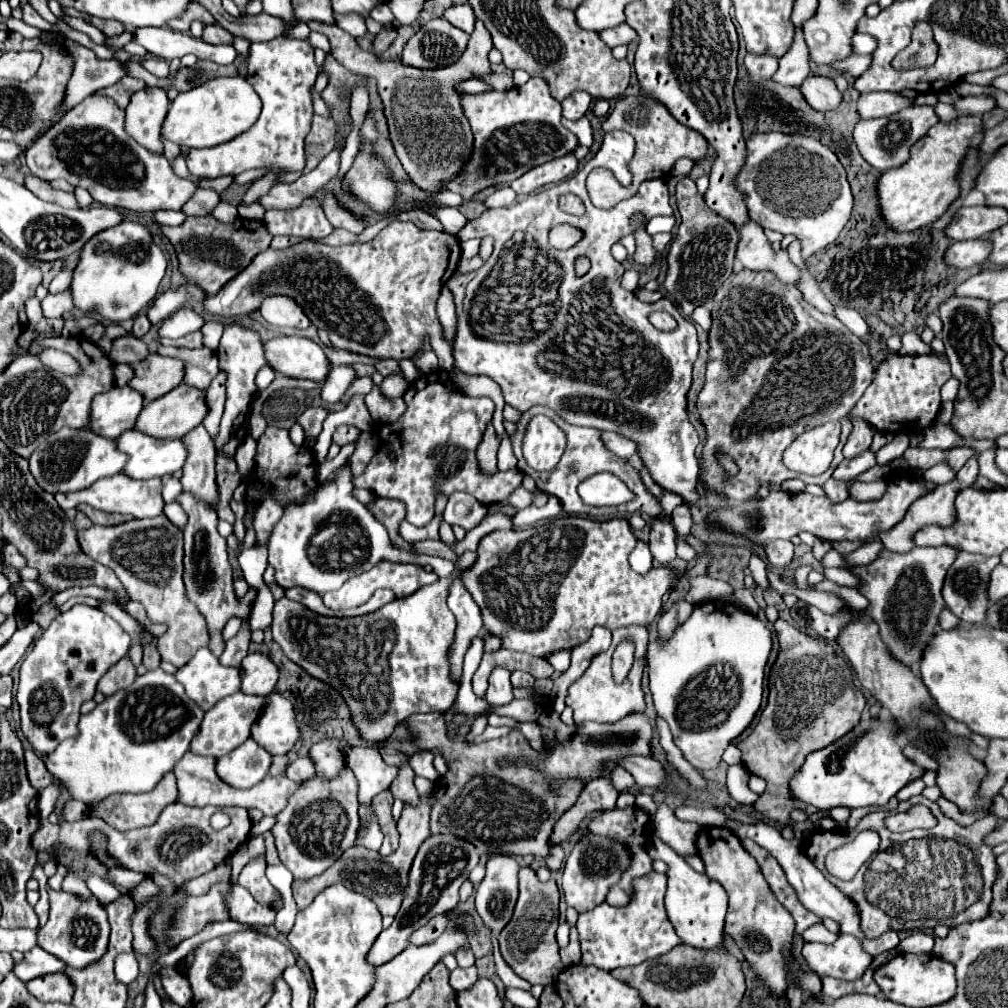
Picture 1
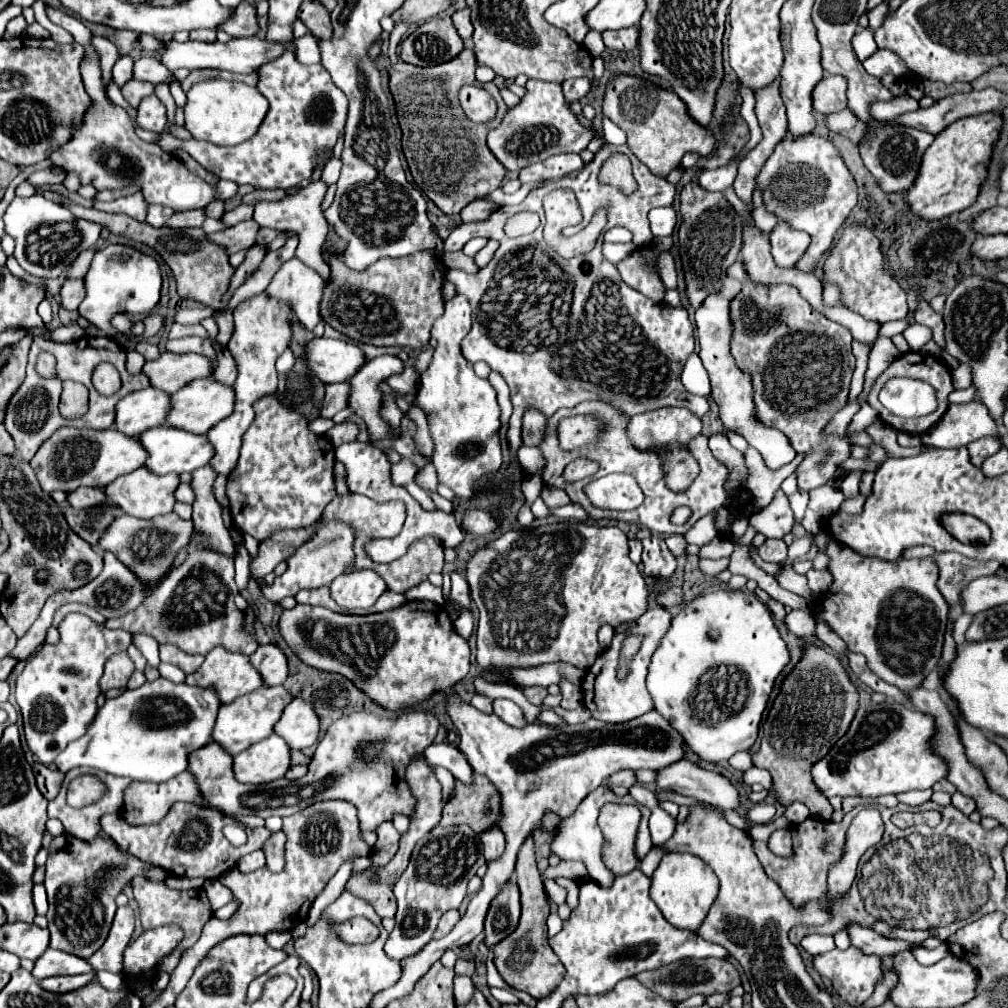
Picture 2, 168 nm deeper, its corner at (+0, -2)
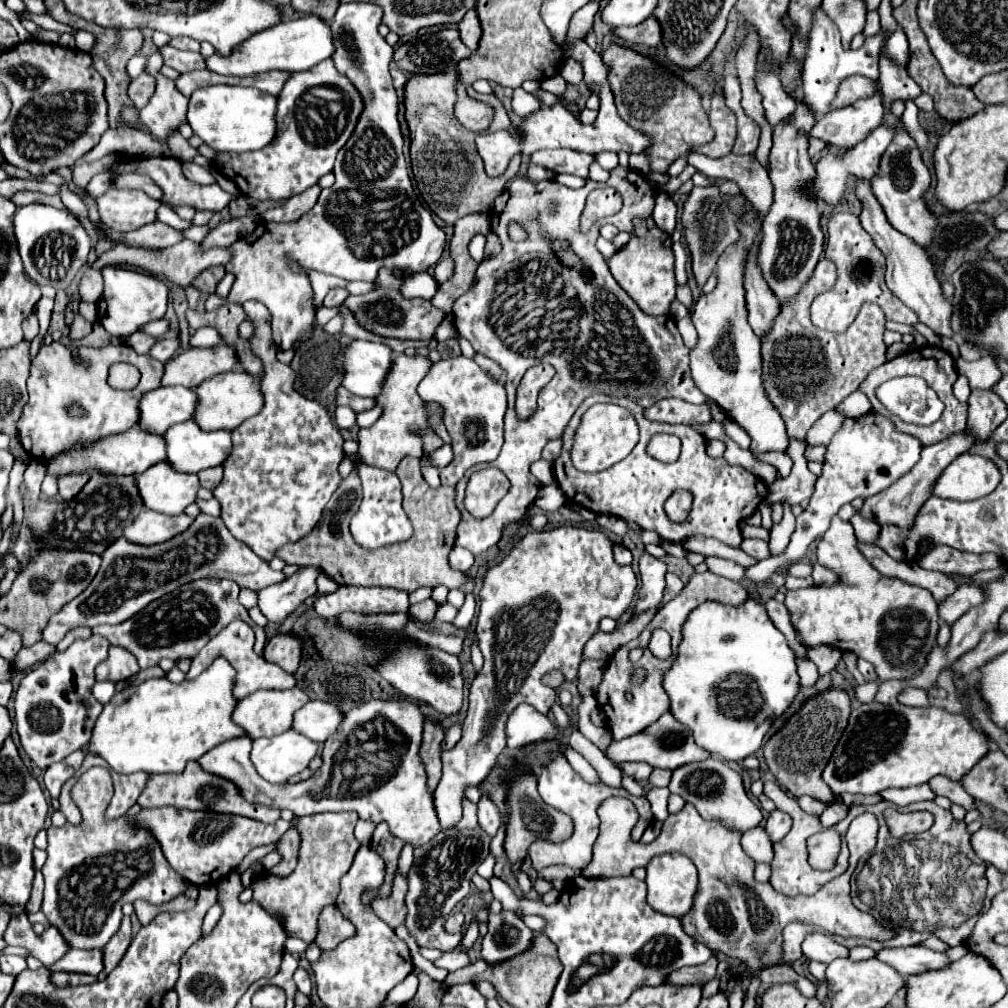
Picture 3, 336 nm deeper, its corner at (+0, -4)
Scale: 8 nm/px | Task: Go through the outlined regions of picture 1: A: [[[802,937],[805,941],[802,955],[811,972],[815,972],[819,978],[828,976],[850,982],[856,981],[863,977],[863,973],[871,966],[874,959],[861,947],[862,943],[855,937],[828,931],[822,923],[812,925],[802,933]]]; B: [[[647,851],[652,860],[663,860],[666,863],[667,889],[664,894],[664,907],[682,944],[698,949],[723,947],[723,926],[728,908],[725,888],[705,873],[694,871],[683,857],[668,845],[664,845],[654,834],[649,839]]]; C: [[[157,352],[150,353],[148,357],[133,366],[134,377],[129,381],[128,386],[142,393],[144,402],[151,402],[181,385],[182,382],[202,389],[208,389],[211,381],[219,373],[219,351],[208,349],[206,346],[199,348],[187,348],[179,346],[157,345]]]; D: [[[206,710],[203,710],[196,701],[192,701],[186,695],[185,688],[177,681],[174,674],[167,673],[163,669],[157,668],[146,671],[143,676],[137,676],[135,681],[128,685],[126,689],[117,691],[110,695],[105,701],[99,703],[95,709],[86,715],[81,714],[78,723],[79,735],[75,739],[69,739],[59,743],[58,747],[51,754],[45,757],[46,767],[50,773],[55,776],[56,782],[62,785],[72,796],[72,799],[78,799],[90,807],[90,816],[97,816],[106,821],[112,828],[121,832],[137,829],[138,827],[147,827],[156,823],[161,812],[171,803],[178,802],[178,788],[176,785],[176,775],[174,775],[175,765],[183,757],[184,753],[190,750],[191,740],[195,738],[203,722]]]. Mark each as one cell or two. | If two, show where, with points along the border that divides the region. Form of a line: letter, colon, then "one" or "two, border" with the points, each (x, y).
A: two, border (838, 934), (837, 938), (829, 944), (805, 942)
B: one
C: two, border (157, 351), (159, 354), (180, 358), (185, 363), (184, 381)
D: two, border (171, 771), (169, 770), (150, 790), (142, 792), (114, 792), (96, 801), (91, 807)

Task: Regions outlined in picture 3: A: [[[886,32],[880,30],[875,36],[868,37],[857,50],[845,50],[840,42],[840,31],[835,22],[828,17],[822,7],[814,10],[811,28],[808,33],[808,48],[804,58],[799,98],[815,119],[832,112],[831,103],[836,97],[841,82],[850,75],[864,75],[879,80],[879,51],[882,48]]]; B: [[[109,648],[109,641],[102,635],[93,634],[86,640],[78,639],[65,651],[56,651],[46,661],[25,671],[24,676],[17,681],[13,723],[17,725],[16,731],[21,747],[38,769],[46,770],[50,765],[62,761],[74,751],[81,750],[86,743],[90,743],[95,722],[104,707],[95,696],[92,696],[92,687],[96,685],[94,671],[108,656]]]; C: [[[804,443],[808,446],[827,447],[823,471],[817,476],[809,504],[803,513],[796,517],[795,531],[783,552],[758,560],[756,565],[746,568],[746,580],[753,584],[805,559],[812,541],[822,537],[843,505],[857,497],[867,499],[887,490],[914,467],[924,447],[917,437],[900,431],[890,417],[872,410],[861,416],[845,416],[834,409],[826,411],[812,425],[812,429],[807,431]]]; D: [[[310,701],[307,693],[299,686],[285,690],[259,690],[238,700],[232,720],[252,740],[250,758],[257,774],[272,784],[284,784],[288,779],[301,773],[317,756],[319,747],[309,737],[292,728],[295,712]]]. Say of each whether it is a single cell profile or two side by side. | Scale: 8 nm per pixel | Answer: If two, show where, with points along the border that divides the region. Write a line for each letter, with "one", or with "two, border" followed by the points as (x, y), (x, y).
A: one
B: one
C: two, border (846, 416), (836, 431), (826, 445)
D: two, border (292, 728), (288, 728), (277, 735), (260, 736), (252, 740)

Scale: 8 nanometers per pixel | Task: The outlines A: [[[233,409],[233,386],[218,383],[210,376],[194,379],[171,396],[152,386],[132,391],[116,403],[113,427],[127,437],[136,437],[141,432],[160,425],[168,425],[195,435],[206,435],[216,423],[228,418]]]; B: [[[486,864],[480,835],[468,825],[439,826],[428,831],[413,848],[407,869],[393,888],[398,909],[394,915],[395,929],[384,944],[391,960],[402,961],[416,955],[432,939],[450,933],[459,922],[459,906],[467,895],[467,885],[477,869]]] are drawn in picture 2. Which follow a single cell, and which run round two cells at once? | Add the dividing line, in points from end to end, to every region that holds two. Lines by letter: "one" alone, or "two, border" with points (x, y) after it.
A: two, border (170, 396), (169, 407), (164, 416), (164, 424)
B: two, border (457, 909), (450, 908), (439, 919), (431, 935), (432, 938)

